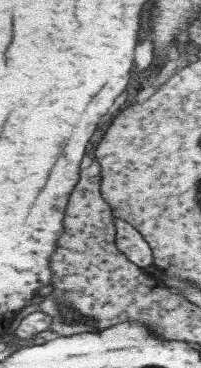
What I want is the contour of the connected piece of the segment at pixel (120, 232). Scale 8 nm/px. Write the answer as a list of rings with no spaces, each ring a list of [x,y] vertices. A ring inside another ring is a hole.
[[[113,218],[114,242],[117,249],[139,267],[153,267],[153,256],[148,243],[135,228],[121,218]]]

